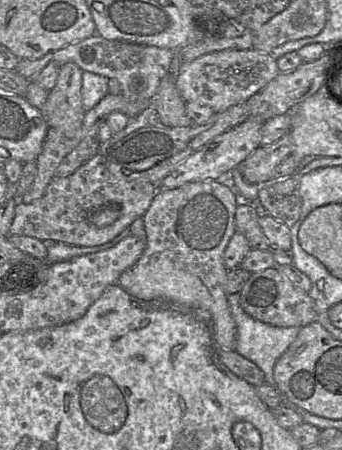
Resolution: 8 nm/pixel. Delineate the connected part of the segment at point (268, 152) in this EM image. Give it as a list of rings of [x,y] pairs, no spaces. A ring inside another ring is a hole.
[[[288,133],[271,145],[254,150],[239,166],[243,178],[251,184],[265,185],[273,181],[274,168],[293,152],[294,145]]]

